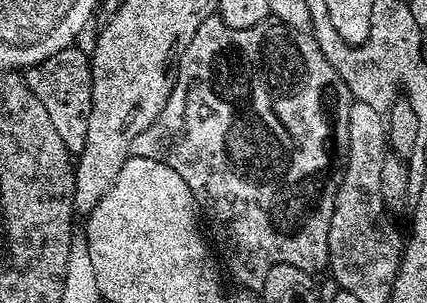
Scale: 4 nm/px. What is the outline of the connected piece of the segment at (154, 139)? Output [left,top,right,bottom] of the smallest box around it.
[135,16,352,286]

